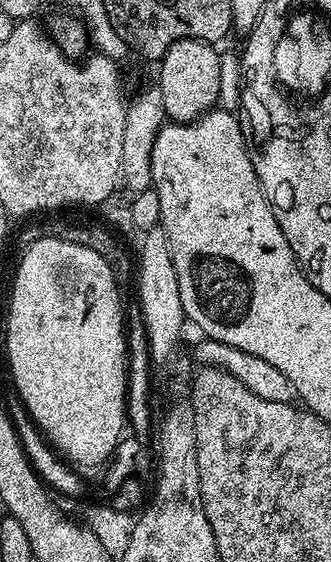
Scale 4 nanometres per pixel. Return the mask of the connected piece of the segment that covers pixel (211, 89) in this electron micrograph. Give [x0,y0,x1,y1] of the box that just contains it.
[159,40,221,124]

